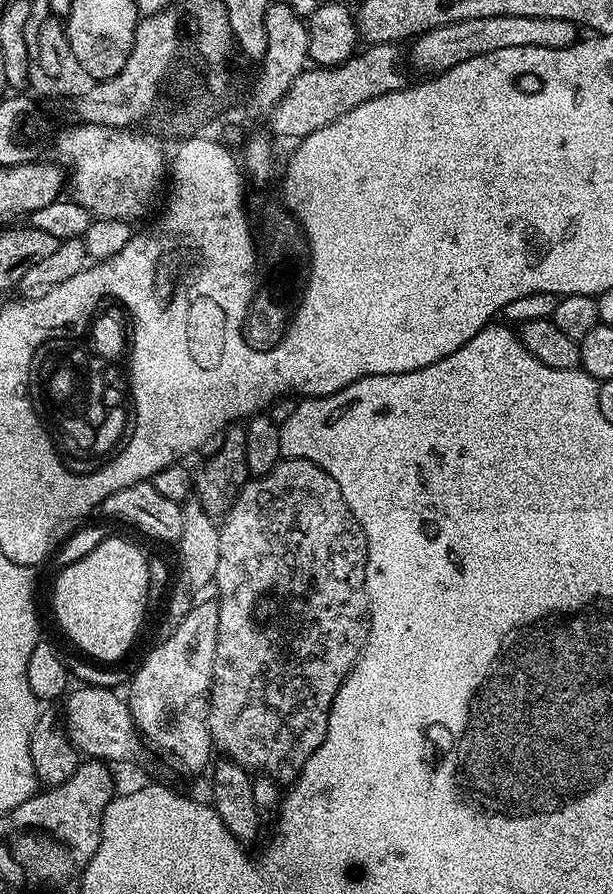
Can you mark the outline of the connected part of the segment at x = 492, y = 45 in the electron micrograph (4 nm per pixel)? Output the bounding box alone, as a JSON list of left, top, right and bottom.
[406,16,578,74]

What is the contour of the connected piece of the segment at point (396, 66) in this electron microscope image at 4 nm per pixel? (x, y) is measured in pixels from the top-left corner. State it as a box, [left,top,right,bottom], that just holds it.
[267,44,405,138]

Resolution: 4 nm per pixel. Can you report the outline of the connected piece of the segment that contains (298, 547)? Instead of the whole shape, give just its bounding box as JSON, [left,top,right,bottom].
[208,458,370,782]

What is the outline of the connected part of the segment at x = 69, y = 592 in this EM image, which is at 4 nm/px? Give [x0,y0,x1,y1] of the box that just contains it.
[52,536,150,662]

